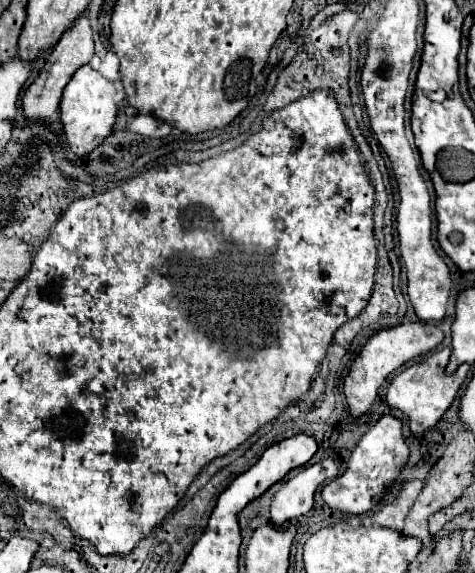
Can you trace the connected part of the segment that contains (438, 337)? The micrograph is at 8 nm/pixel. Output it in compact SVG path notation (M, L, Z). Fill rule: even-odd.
M416 321L416 323L404 323L404 325L398 325L398 327L392 327L392 329L382 329L378 331L360 351L360 355L354 359L348 375L344 377L344 395L346 395L346 401L348 401L348 409L350 409L350 415L352 417L360 417L364 415L376 395L378 395L378 389L380 385L386 381L386 377L396 371L398 367L402 367L406 361L418 357L418 355L424 355L432 349L436 349L440 343L442 343L444 335L442 331L432 325L432 323L422 323L422 321Z

